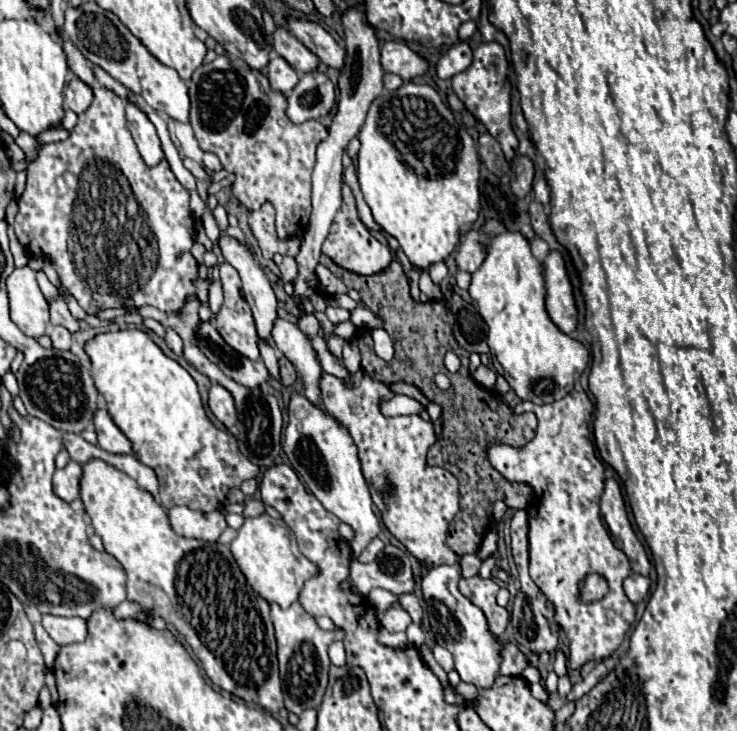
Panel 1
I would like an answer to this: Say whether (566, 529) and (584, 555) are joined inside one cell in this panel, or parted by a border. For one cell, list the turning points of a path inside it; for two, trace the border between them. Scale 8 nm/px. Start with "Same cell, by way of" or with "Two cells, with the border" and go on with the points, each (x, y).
Same cell, by way of (574, 547), (584, 547)

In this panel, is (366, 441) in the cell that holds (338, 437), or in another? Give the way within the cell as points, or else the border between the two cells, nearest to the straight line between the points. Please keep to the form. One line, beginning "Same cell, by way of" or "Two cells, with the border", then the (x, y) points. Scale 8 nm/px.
Two cells, with the border (327, 412), (335, 416), (336, 420), (339, 420), (340, 424), (343, 424), (344, 428), (348, 429), (354, 444), (357, 446), (361, 468)

